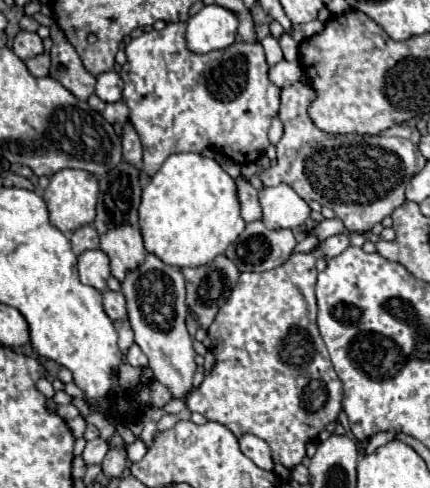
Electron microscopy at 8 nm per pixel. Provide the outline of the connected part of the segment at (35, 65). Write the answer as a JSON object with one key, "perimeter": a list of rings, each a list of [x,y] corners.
{"perimeter":[[[41,53],[41,55],[33,57],[33,59],[27,59],[25,65],[27,65],[27,69],[29,69],[31,75],[35,75],[35,77],[47,77],[49,75],[51,59],[49,59],[47,53]]]}

